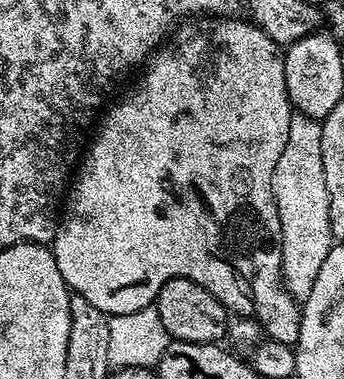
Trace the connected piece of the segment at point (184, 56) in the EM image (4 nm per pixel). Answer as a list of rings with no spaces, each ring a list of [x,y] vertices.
[[[217,18],[212,21],[213,29],[210,32],[196,32],[193,28],[187,28],[183,32],[176,33],[177,41],[168,48],[162,47],[144,65],[141,81],[137,84],[137,89],[130,94],[126,100],[121,100],[109,113],[104,113],[105,121],[101,125],[96,125],[95,131],[92,133],[91,139],[88,141],[87,147],[79,160],[79,167],[75,172],[75,179],[72,181],[71,187],[67,192],[67,199],[63,204],[63,219],[58,223],[57,233],[53,235],[52,250],[55,262],[59,266],[59,274],[63,274],[63,282],[67,285],[70,293],[87,298],[87,302],[91,302],[91,306],[99,306],[99,310],[103,310],[108,317],[118,316],[119,314],[135,314],[135,310],[143,310],[150,307],[156,301],[159,290],[163,290],[163,286],[171,278],[187,278],[191,282],[195,282],[199,286],[203,286],[203,290],[207,290],[212,294],[220,304],[225,305],[230,313],[236,314],[241,318],[252,318],[261,325],[264,335],[270,340],[278,340],[290,346],[296,345],[299,338],[299,326],[301,325],[301,309],[298,301],[294,300],[293,296],[285,289],[285,282],[281,279],[281,227],[279,226],[279,210],[275,202],[275,194],[271,190],[271,174],[275,174],[275,162],[279,162],[279,154],[283,154],[283,146],[287,146],[287,130],[291,130],[291,118],[295,111],[292,104],[289,102],[287,94],[287,82],[285,81],[285,58],[279,51],[277,45],[271,37],[256,24],[241,20],[233,20],[237,18]]]

